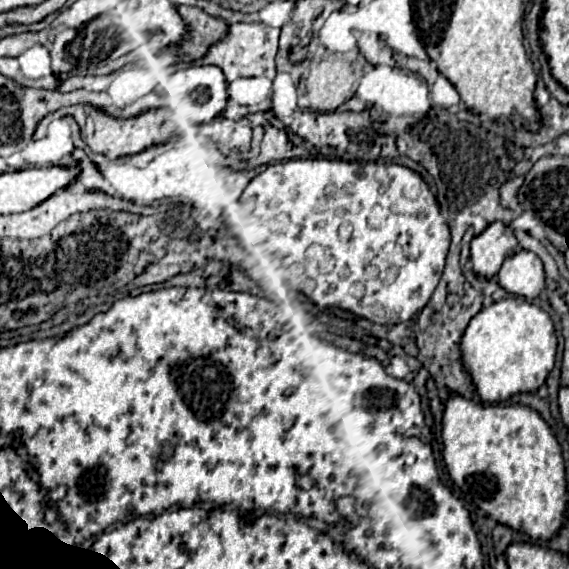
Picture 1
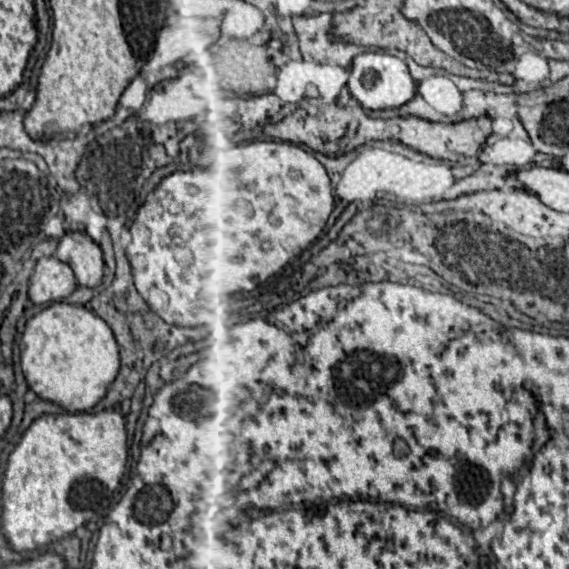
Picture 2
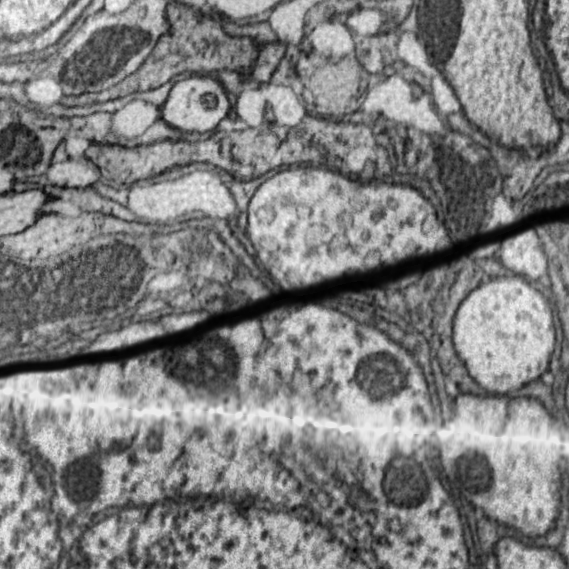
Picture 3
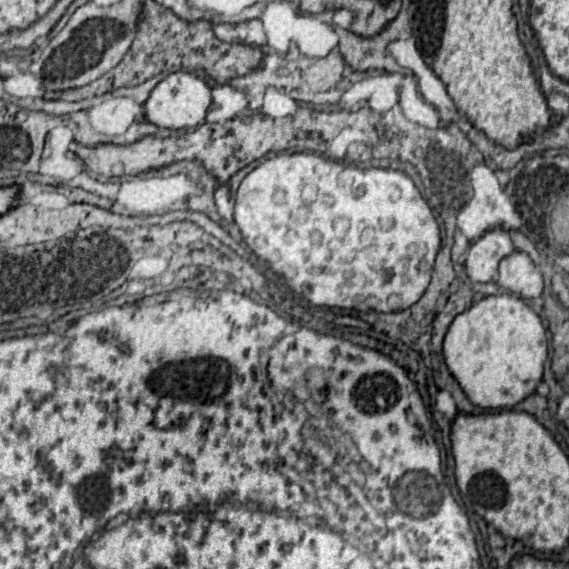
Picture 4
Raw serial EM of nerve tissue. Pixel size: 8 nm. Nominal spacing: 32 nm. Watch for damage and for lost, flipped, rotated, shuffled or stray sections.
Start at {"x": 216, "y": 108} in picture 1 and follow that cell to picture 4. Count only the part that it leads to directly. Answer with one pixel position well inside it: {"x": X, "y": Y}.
{"x": 180, "y": 101}

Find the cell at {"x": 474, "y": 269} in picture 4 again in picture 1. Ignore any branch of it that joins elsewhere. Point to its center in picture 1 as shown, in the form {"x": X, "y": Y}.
{"x": 487, "y": 251}

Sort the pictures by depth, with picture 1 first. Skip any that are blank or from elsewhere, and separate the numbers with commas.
1, 2, 3, 4

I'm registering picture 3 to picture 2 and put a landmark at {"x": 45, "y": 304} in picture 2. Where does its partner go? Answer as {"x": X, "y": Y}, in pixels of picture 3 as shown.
{"x": 529, "y": 278}

